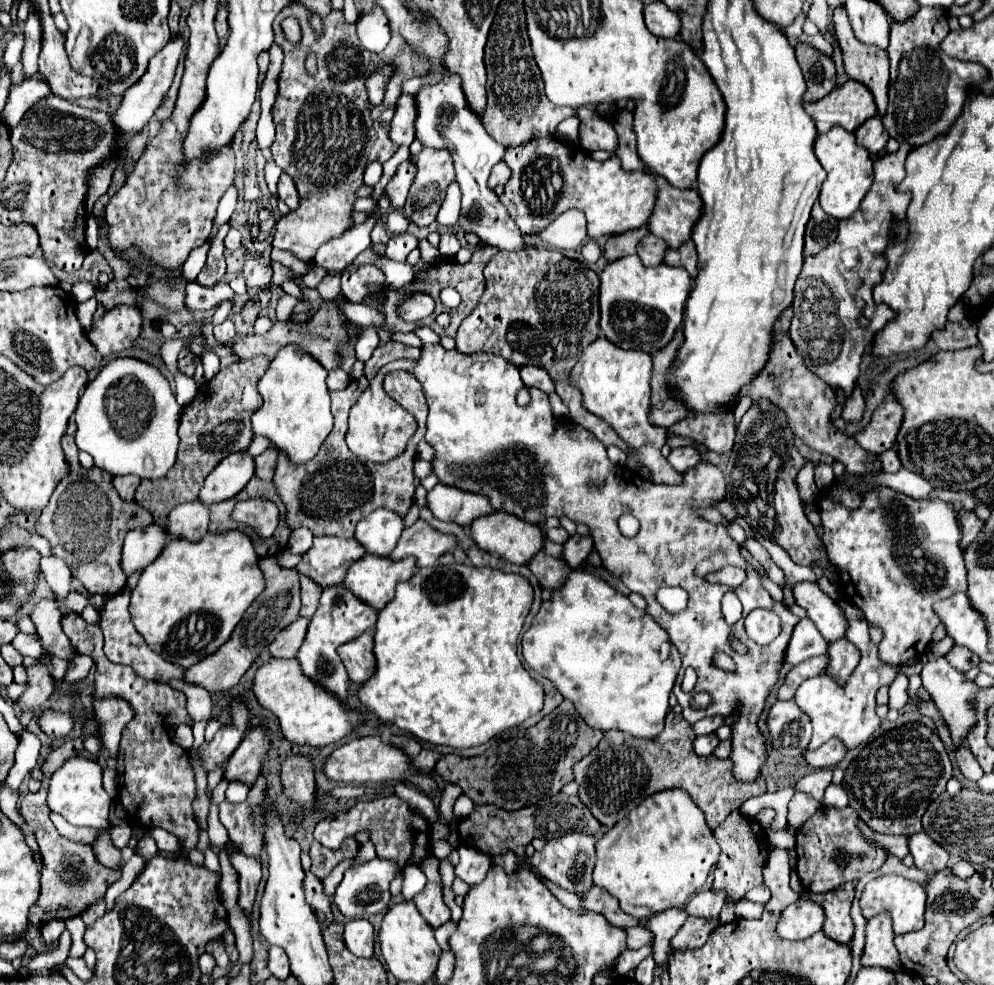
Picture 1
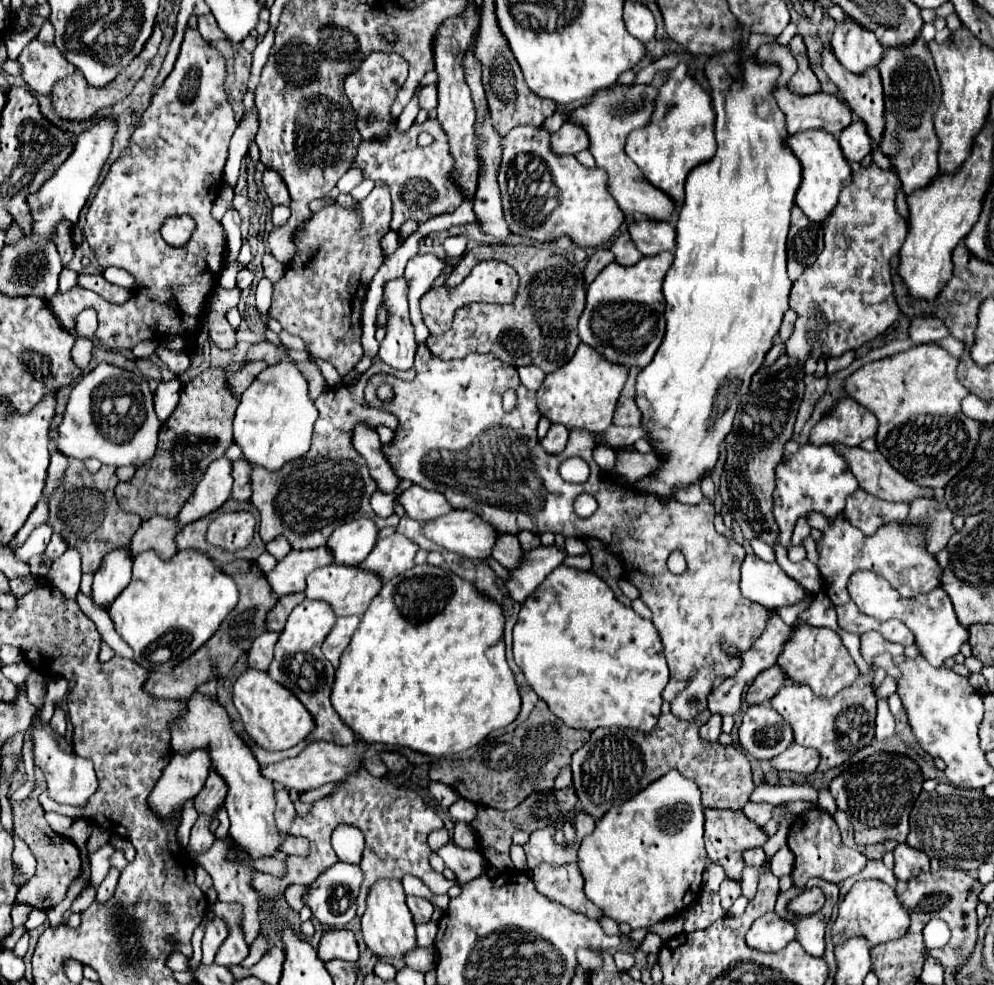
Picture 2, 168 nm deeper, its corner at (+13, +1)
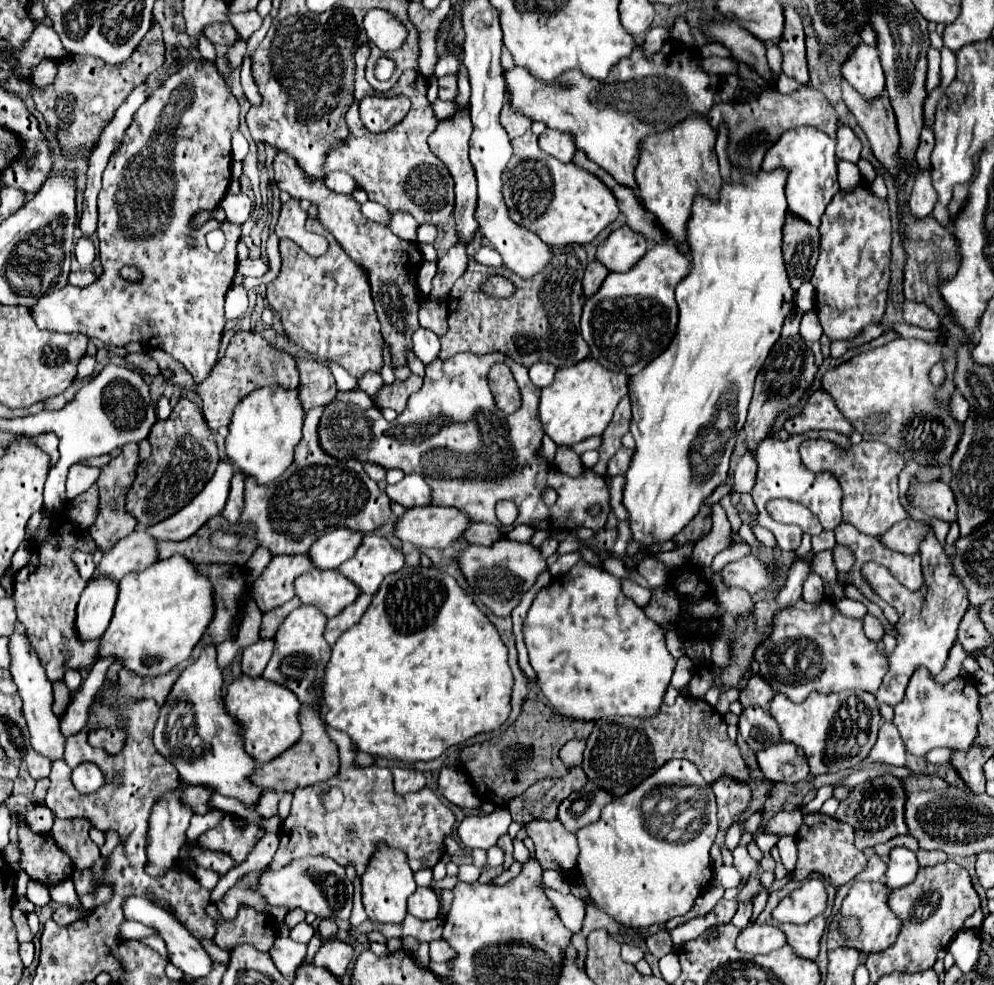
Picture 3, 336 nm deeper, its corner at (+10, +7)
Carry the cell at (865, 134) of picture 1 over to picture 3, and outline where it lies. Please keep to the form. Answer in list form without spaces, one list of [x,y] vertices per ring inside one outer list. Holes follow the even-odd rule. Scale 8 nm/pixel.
[[[841,125],[837,129],[837,157],[851,163],[857,163],[861,157],[861,141],[847,125]]]

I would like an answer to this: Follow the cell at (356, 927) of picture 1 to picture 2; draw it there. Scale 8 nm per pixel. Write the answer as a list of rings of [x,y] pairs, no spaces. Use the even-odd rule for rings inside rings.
[[[350,929],[326,931],[318,945],[318,957],[322,961],[330,961],[330,959],[358,961],[358,945],[356,945],[354,933]]]

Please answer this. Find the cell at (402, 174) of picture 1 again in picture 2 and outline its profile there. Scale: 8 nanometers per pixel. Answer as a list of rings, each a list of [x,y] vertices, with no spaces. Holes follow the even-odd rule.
[[[386,183],[375,185],[368,197],[360,201],[357,207],[330,205],[320,209],[318,213],[314,213],[310,223],[306,223],[304,229],[296,235],[298,253],[286,267],[284,277],[278,283],[274,283],[270,315],[282,325],[282,329],[302,337],[306,349],[314,357],[334,365],[340,377],[348,375],[354,369],[356,361],[364,355],[360,345],[360,335],[362,335],[360,313],[362,313],[362,303],[366,297],[368,283],[372,281],[374,273],[384,261],[380,239],[388,233],[391,217],[392,201]]]

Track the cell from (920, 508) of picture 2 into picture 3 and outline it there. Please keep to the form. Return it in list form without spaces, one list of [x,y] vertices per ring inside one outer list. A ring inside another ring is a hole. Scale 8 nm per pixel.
[[[907,517],[907,519],[899,521],[897,525],[893,525],[893,529],[883,533],[879,537],[879,541],[891,551],[897,551],[903,555],[913,555],[913,553],[917,553],[917,545],[919,545],[921,537],[925,537],[925,529],[929,529],[925,523]]]

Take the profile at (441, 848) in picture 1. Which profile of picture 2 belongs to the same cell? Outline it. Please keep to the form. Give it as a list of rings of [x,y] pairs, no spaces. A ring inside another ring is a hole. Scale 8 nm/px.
[[[448,841],[444,847],[440,847],[436,855],[440,855],[446,867],[450,867],[456,873],[458,885],[464,885],[466,881],[478,877],[488,867],[488,861],[480,855],[480,851],[462,849],[454,841]]]

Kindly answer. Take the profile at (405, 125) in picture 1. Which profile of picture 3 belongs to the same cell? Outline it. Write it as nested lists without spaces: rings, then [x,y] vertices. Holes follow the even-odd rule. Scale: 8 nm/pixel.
[[[457,75],[439,77],[439,99],[453,101],[457,95]]]

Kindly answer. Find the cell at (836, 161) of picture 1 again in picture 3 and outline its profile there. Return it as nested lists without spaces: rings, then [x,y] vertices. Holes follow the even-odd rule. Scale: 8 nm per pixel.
[[[791,129],[789,133],[783,133],[779,141],[767,151],[761,169],[773,171],[773,169],[787,169],[787,211],[793,217],[803,219],[805,223],[817,227],[821,215],[825,213],[825,207],[833,199],[833,195],[839,191],[837,185],[837,159],[835,159],[835,141],[821,133],[819,129]]]

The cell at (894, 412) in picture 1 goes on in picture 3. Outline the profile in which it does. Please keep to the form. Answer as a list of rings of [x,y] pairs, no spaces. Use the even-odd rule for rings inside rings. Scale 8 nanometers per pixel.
[[[813,391],[803,407],[803,411],[791,419],[785,421],[785,431],[793,433],[807,433],[811,429],[833,429],[843,435],[853,433],[853,427],[849,427],[849,421],[841,417],[839,409],[835,407],[835,401],[825,391]]]

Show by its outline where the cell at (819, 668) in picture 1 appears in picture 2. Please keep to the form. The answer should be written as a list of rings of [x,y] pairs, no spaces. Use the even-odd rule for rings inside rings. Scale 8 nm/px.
[[[774,665],[766,671],[762,671],[754,683],[750,685],[748,689],[748,695],[746,695],[746,701],[750,705],[760,705],[760,703],[768,703],[774,695],[772,693],[778,693],[778,689],[786,683],[786,673]]]

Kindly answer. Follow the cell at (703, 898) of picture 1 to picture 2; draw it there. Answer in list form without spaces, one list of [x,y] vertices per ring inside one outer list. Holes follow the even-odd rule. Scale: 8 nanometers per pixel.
[[[708,865],[706,869],[704,869],[704,873],[702,873],[702,887],[704,887],[704,891],[708,891],[708,893],[716,893],[718,891],[718,887],[720,887],[720,883],[726,879],[726,875],[724,875],[724,871],[718,867],[718,865]]]

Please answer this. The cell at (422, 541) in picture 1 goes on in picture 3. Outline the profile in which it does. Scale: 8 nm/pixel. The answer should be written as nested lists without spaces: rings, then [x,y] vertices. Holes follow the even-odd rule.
[[[365,535],[359,549],[355,551],[355,555],[345,561],[341,567],[339,567],[339,573],[345,575],[349,581],[353,581],[361,593],[367,593],[367,595],[375,595],[381,581],[389,575],[389,573],[395,573],[399,571],[401,567],[405,565],[405,559],[403,559],[403,553],[395,551],[393,545],[385,539],[385,537],[379,537],[379,535]]]

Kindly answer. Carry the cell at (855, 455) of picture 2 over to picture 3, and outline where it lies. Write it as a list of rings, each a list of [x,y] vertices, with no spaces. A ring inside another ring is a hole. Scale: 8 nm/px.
[[[913,477],[909,485],[909,495],[913,499],[913,505],[919,507],[927,517],[941,519],[945,523],[957,521],[955,495],[945,481],[933,481],[929,485],[921,485]]]

